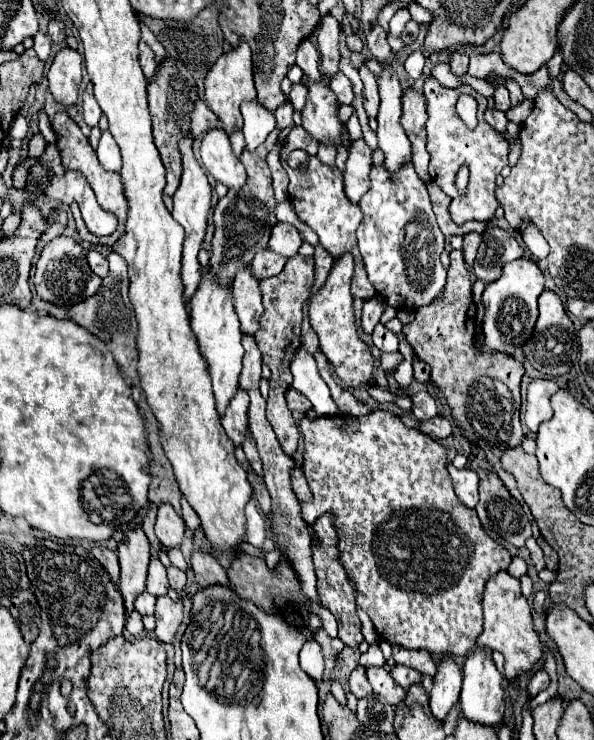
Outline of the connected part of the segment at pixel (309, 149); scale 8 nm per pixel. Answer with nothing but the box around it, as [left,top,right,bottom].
[281,126,319,160]

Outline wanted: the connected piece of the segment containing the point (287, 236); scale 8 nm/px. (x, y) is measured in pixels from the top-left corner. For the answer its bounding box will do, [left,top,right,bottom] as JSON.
[269,222,303,258]

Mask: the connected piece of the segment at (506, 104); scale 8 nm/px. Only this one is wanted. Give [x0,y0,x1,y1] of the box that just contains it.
[493,86,511,112]

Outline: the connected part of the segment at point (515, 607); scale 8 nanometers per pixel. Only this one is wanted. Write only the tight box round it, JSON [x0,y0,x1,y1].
[477,572,543,678]

